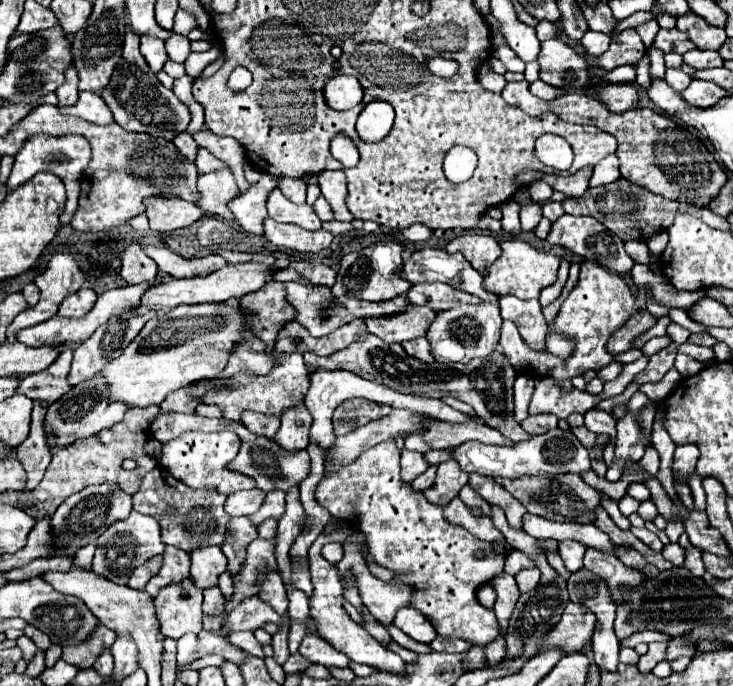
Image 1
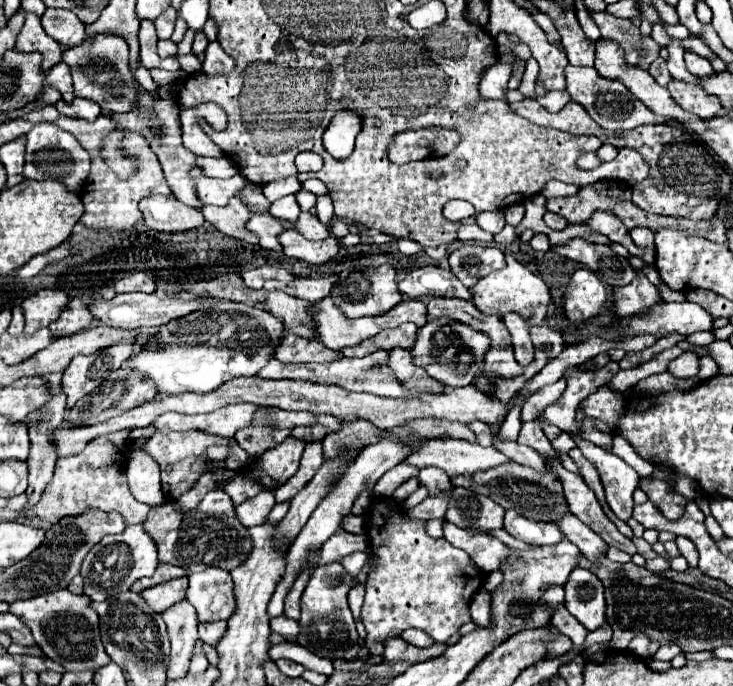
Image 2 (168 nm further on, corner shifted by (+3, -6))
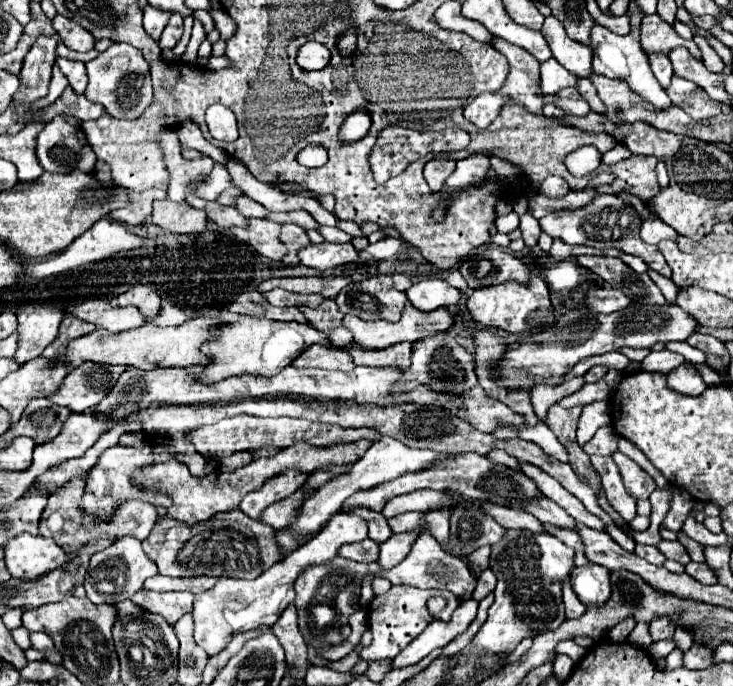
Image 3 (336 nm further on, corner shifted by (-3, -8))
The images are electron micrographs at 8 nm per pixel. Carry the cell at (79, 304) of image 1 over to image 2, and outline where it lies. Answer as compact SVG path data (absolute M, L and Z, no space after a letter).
M72 298L68 306L62 310L60 318L50 324L50 328L56 330L54 334L58 336L68 336L68 334L80 332L90 322L92 322L92 312L88 310L88 304L82 302L80 298Z

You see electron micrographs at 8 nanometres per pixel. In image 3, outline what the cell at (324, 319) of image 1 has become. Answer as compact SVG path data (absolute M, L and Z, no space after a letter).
M406 306L402 312L402 318L398 322L386 322L386 320L376 320L376 322L366 322L360 320L358 316L344 316L344 326L352 330L354 334L354 342L360 344L360 348L388 348L400 342L418 342L426 336L434 336L438 332L446 332L452 324L456 322L456 318L448 312L448 308L438 308L432 312L420 312L414 306Z

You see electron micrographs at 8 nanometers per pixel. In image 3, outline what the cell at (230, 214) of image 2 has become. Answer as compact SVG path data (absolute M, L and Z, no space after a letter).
M250 218L248 228L230 228L230 232L266 258L282 260L286 256L286 246L280 242L280 224L272 220Z

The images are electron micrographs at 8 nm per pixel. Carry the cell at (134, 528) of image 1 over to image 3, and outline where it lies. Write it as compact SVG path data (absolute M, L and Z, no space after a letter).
M124 536L124 538L116 540L112 546L108 546L106 550L96 552L92 556L90 568L86 572L84 588L86 588L88 598L94 604L118 604L118 602L130 598L134 592L138 592L146 578L156 576L156 574L158 574L158 568L142 552L142 542L132 536Z

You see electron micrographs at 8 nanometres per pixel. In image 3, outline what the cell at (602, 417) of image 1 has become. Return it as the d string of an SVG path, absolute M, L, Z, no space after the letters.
M616 452L612 458L620 470L620 476L622 476L624 486L630 496L634 496L636 500L648 498L656 490L656 482L634 460L624 456L622 452Z

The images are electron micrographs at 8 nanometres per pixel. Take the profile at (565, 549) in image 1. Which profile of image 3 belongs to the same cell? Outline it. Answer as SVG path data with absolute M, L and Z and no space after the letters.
M508 530L490 552L490 570L496 574L498 584L494 590L494 604L488 610L488 620L474 640L464 648L464 654L458 662L466 662L472 648L502 654L506 650L514 650L524 638L534 638L542 632L558 628L566 620L562 580L572 572L572 568L574 550L552 534Z

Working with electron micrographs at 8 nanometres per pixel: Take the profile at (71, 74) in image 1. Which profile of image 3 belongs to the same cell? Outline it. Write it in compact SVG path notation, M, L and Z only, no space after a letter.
M56 58L56 64L60 66L60 70L66 74L70 86L74 88L76 94L82 94L86 90L88 84L88 76L86 76L86 68L84 62L74 62L74 60L66 60L66 58Z

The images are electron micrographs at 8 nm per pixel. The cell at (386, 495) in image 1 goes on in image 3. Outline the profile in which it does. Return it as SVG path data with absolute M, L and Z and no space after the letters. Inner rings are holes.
M392 586L390 592L386 596L376 596L372 602L370 602L370 608L368 608L368 626L374 634L374 640L368 648L364 648L360 652L360 656L364 660L382 660L382 658L396 658L400 650L404 650L432 620L444 620L448 622L452 612L458 608L458 598L448 592L448 590L420 590L420 588L414 588L414 586ZM434 596L440 596L440 598L446 598L446 608L438 614L438 616L432 616L428 612L428 606L426 602Z

